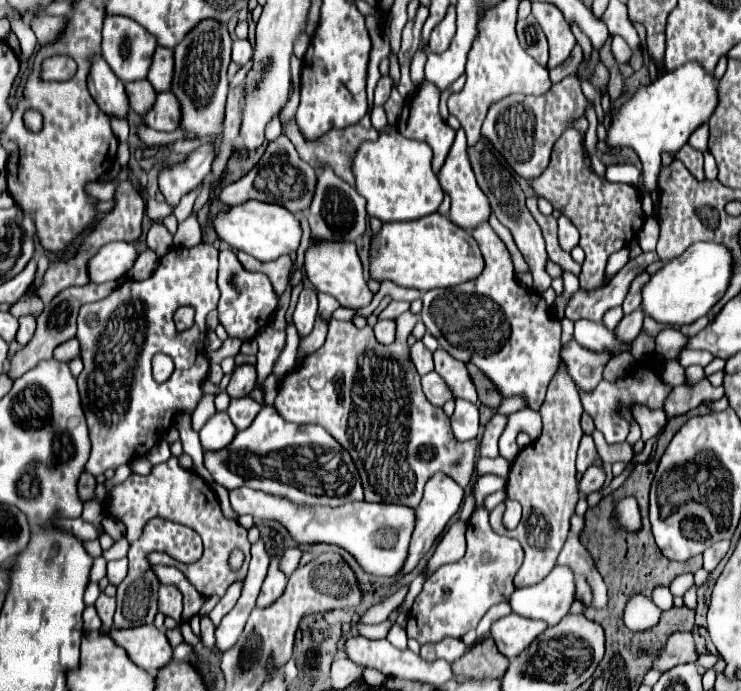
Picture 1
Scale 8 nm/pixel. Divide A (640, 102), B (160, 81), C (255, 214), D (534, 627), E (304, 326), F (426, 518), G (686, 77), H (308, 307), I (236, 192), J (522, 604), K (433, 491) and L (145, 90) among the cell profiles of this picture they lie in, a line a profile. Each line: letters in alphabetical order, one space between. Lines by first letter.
A G
B
C
D
E H
F K
I
J
L

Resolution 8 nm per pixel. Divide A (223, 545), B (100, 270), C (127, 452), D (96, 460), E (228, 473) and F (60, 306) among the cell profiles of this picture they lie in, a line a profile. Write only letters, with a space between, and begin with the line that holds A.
A
B
C D
E
F

